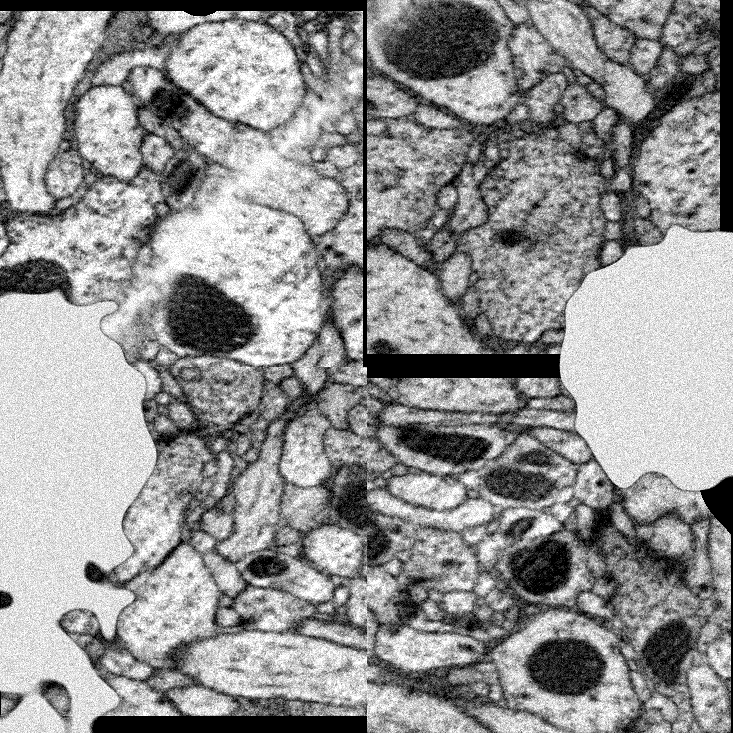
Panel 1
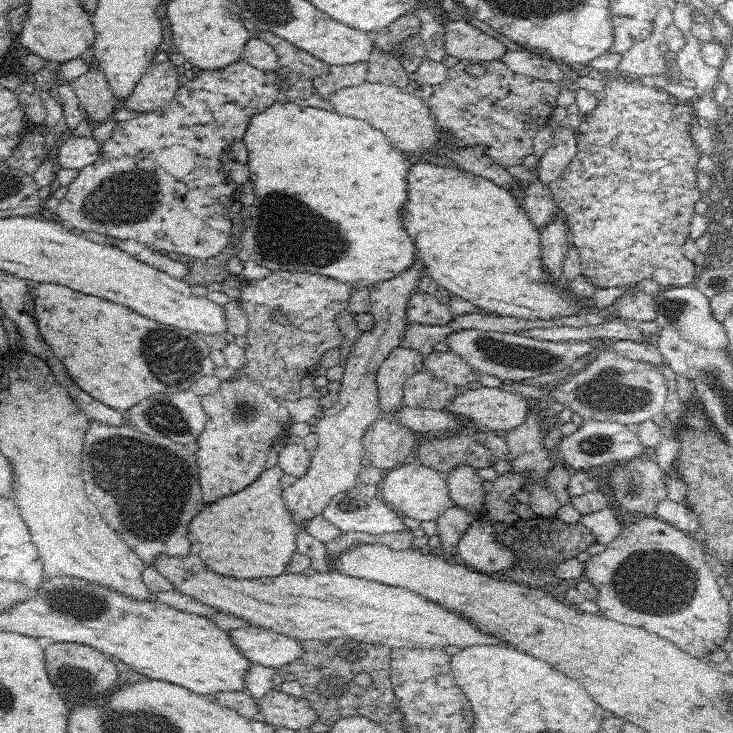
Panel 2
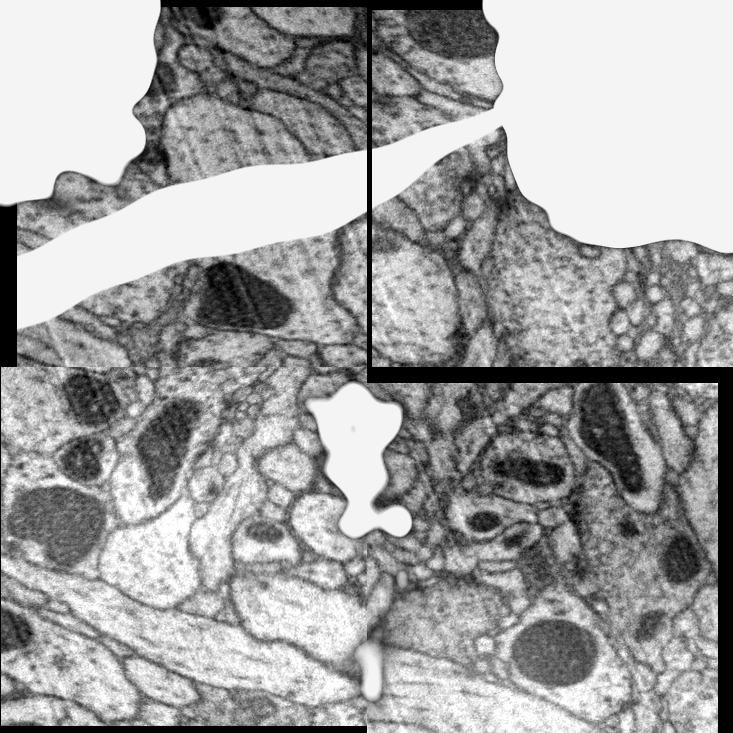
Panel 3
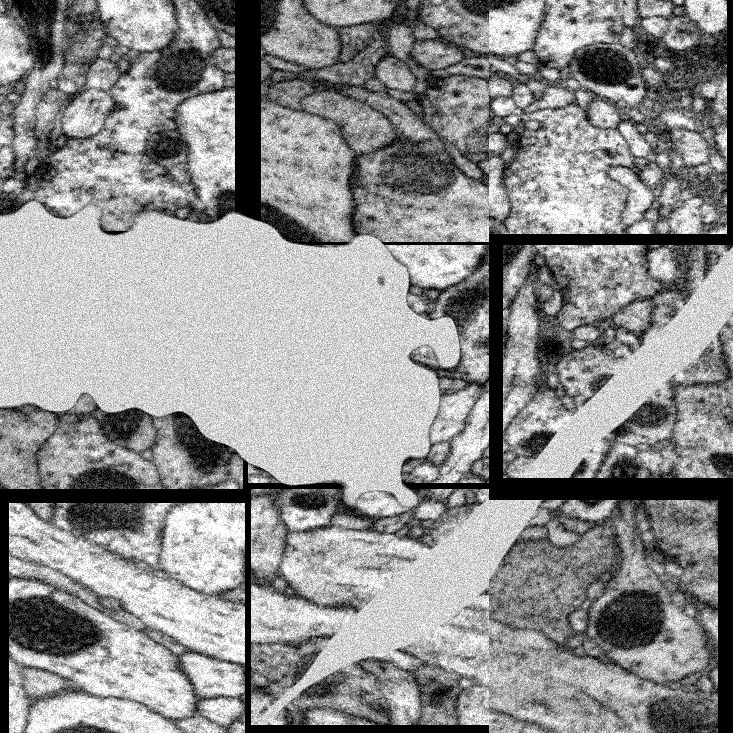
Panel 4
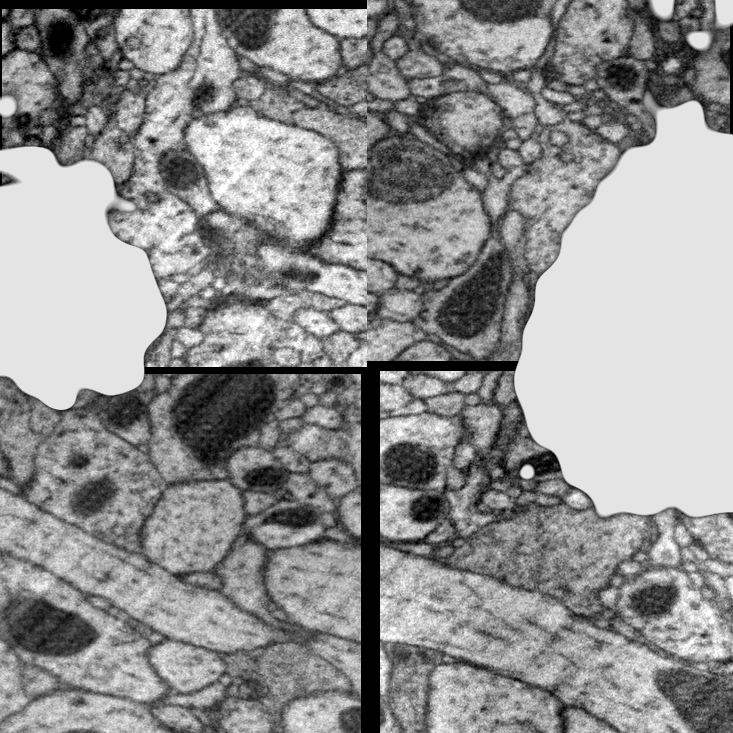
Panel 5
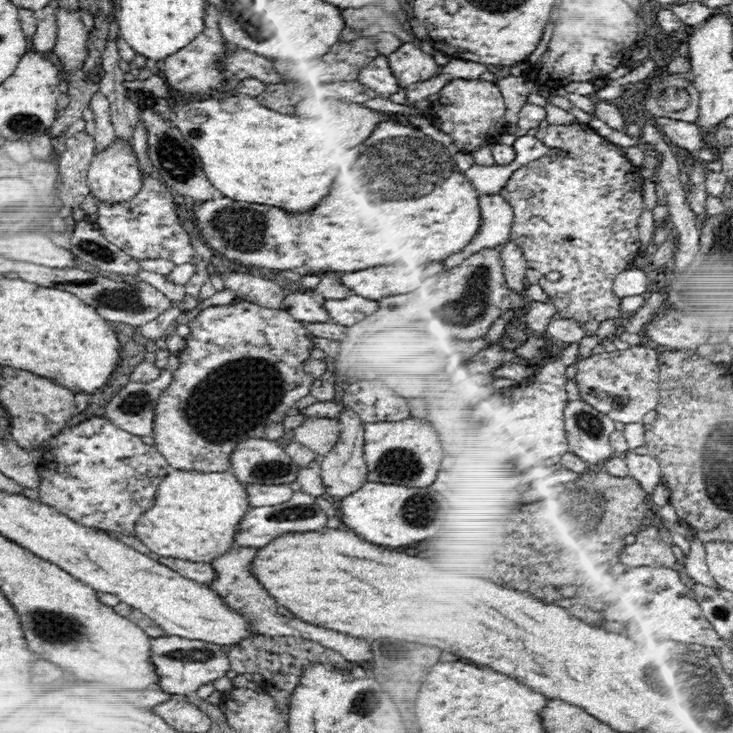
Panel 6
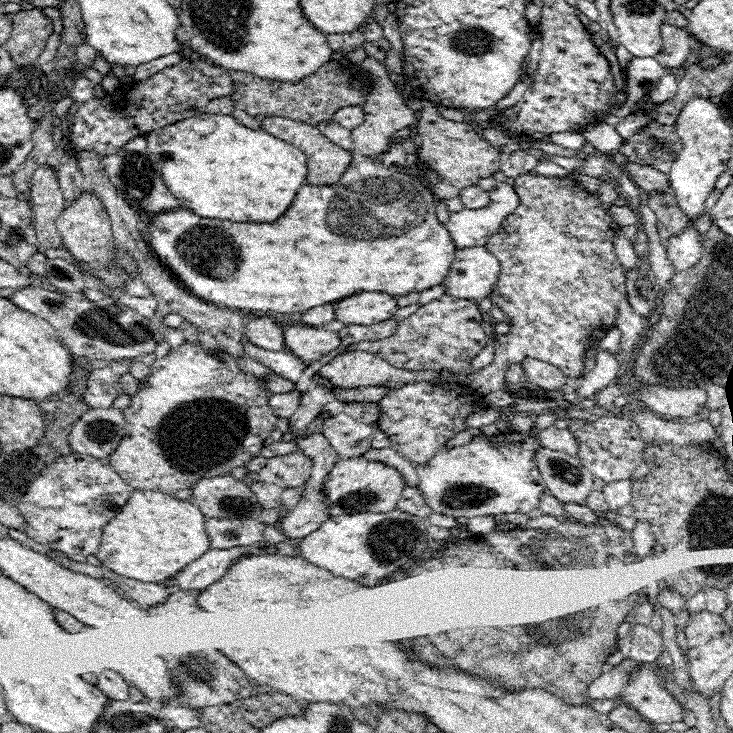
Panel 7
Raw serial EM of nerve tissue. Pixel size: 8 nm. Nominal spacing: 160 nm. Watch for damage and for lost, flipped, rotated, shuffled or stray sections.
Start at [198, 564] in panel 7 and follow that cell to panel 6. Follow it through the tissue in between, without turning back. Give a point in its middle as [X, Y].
[261, 525]

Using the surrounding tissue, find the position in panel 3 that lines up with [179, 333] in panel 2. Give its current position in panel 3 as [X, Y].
[104, 389]

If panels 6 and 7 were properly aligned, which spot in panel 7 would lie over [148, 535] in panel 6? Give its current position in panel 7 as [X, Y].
[116, 569]

